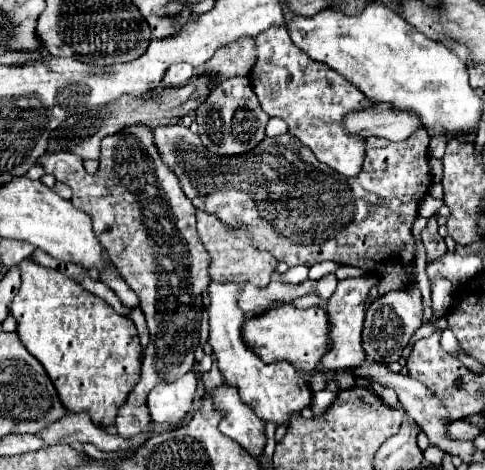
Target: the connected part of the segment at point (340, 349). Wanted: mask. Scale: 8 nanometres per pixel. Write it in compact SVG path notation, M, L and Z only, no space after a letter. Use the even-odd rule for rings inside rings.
M347 278L337 284L337 290L333 296L327 300L327 314L331 318L331 354L319 362L319 368L325 372L345 372L345 370L355 370L367 360L367 354L363 350L361 342L361 330L363 330L363 318L365 318L365 300L369 296L371 286L375 286L377 280L373 278Z

